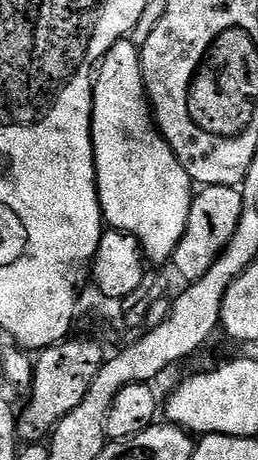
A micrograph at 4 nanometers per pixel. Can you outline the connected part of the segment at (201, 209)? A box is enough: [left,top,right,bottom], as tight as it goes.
[172,185,242,281]

